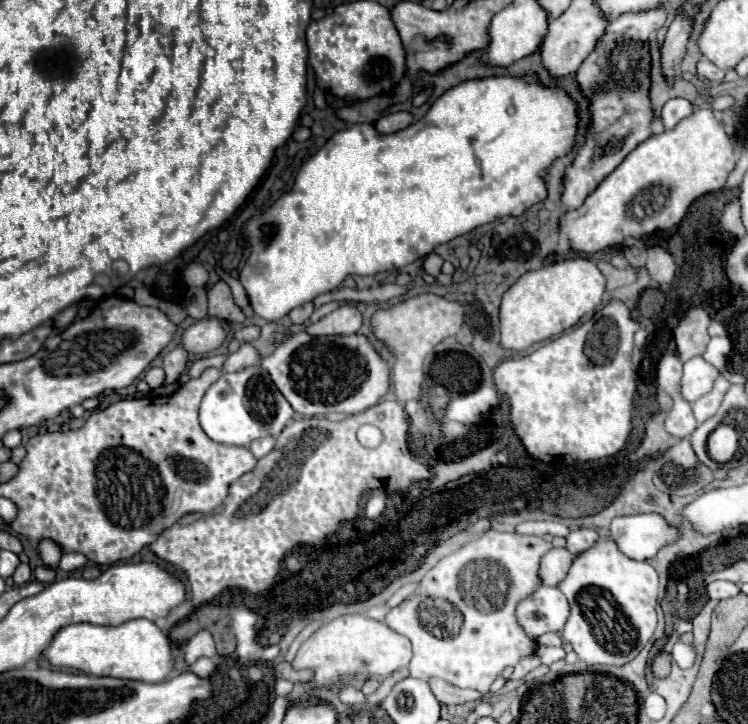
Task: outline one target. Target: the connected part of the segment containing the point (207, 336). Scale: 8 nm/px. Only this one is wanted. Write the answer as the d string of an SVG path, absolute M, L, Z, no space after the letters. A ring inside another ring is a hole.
M205 318L183 332L179 346L191 356L201 356L217 350L225 342L225 338L227 330L223 328L223 322L217 318Z

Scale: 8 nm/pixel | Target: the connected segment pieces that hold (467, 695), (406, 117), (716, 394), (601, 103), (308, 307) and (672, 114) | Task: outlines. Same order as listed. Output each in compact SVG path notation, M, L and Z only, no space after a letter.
M439 678L429 680L429 684L431 684L431 690L433 690L433 694L437 696L437 700L439 700L441 704L445 704L445 706L465 704L465 702L473 702L473 700L481 698L481 694L475 692L475 690L473 690L473 692L471 692L471 690L459 690L459 688L455 688L455 686L447 684L445 680L439 680Z
M395 112L395 114L381 116L375 122L375 130L383 132L383 134L391 134L391 132L399 132L399 130L407 128L409 124L411 124L411 114L409 112Z
M719 374L719 380L715 380L715 388L709 394L705 394L693 402L693 414L695 414L697 422L709 420L719 410L721 400L723 400L729 386L731 386L731 382L723 374Z
M663 8L625 14L607 24L607 32L599 38L593 52L583 60L577 70L577 84L581 94L589 100L589 130L585 134L585 144L579 146L575 160L565 168L561 202L567 208L579 208L587 194L611 174L623 158L635 150L643 140L653 134L653 124L657 120L655 108L649 98L651 90L651 54L649 36L665 24L667 12Z
M307 302L307 304L291 310L291 312L289 312L289 318L291 318L293 324L301 324L301 322L305 322L305 320L313 314L313 310L315 310L315 304L313 304L313 302Z
M673 98L673 100L669 100L663 106L663 110L661 110L661 122L663 122L665 130L669 130L679 120L691 116L691 112L693 112L693 104L689 100L685 100L685 98Z

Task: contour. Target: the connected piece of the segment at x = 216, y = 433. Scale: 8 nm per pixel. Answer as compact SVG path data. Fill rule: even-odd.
M251 366L233 374L223 374L207 390L199 408L199 422L203 432L213 442L229 446L249 446L253 440L259 438L279 436L279 432L291 418L291 404L275 388L269 374L265 374L259 366Z

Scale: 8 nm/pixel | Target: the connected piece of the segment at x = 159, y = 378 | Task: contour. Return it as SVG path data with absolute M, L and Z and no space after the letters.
M149 368L143 380L145 380L151 388L163 386L163 382L165 382L165 372L163 372L163 368Z

